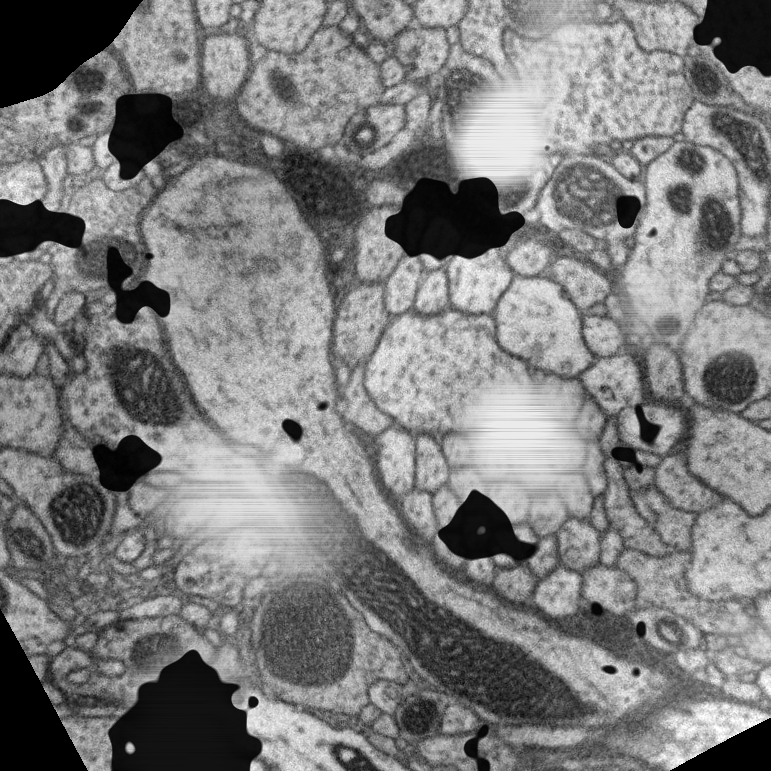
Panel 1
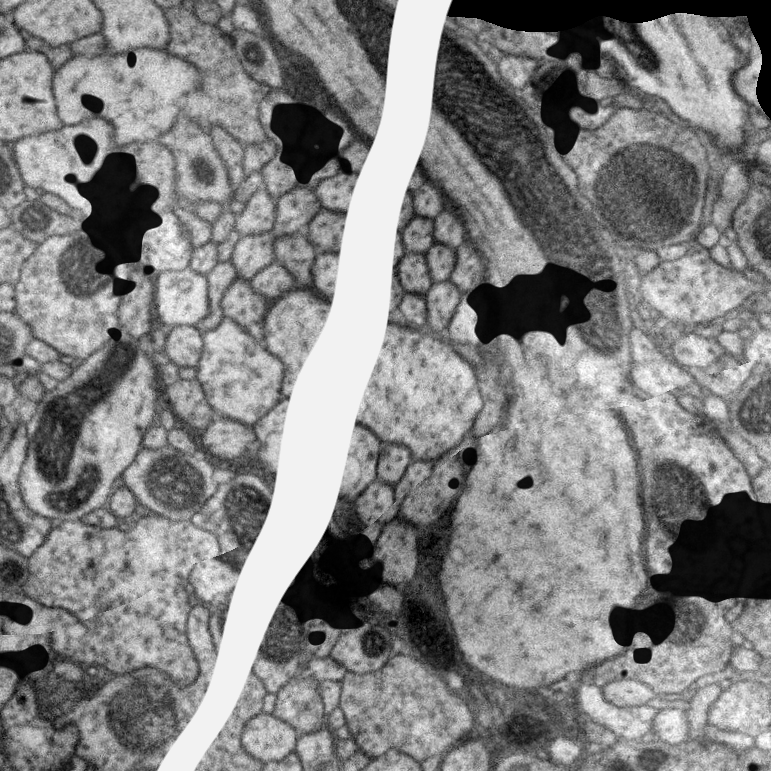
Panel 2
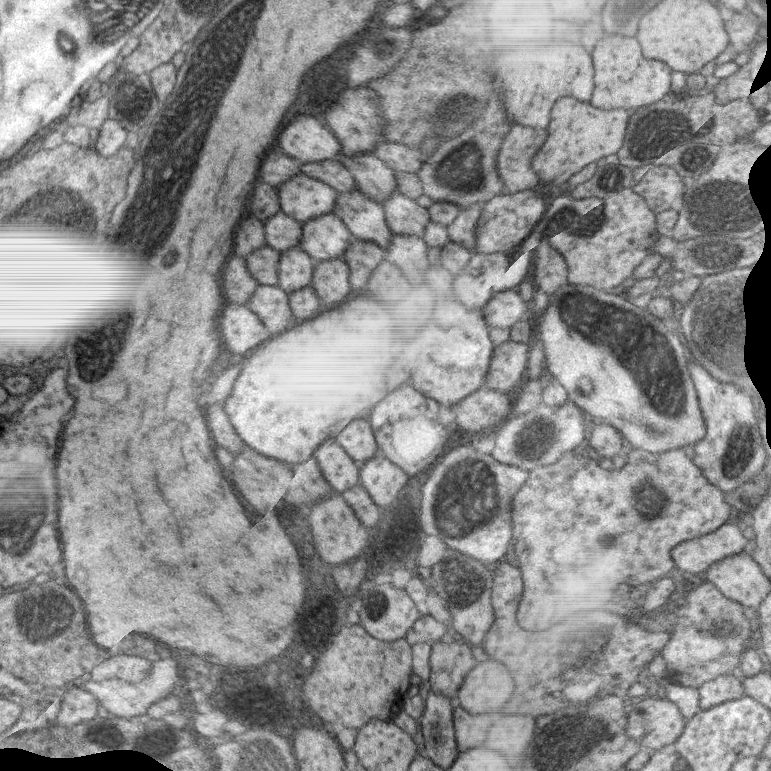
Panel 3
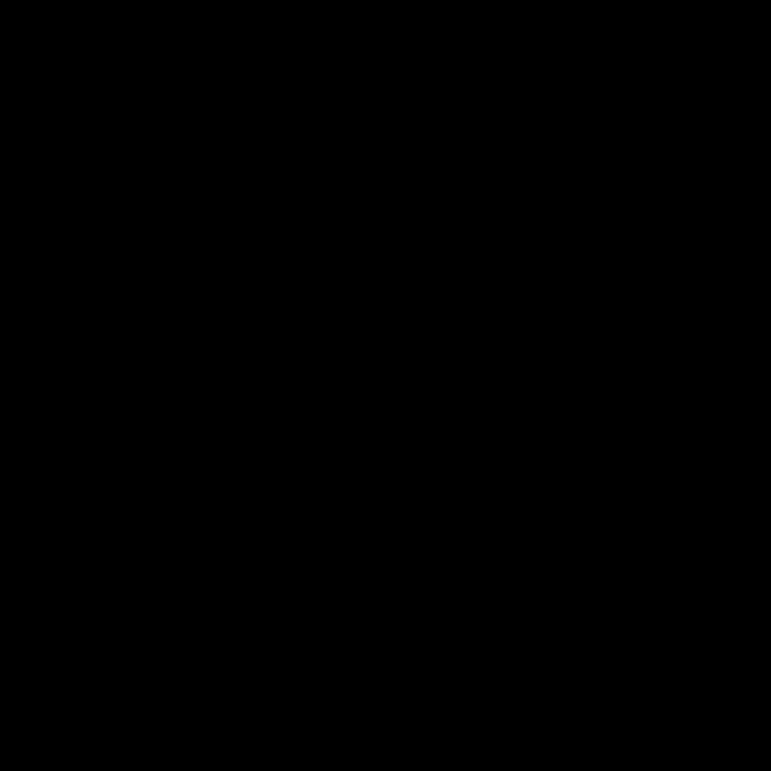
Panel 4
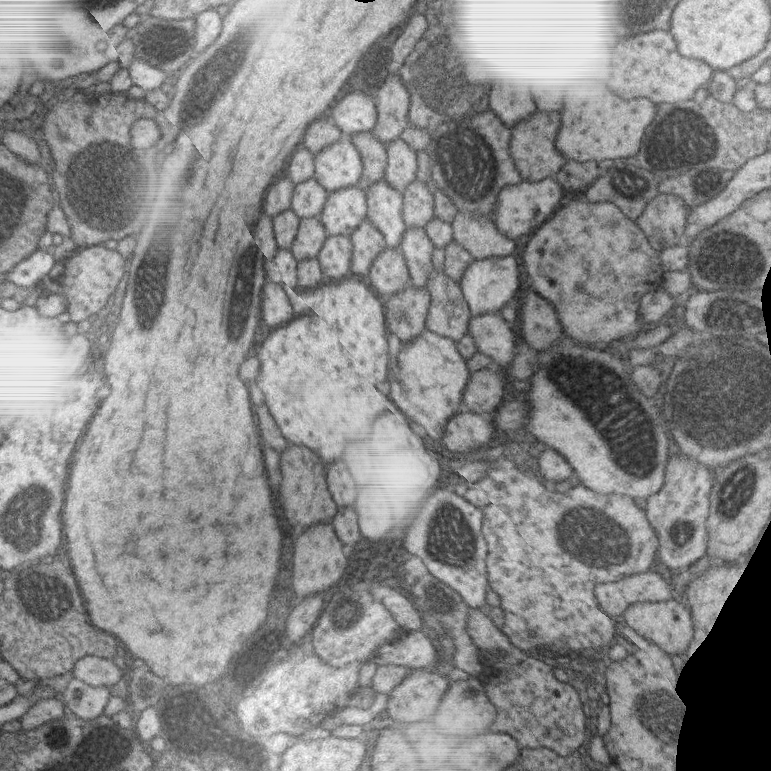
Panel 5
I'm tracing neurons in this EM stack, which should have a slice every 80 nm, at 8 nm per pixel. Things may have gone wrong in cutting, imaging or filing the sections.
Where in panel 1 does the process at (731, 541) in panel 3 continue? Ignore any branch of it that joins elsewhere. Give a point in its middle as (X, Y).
(669, 26)

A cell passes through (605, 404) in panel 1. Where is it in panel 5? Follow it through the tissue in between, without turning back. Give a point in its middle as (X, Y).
(487, 286)

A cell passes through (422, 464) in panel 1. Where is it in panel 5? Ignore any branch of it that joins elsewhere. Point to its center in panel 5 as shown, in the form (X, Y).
(283, 268)

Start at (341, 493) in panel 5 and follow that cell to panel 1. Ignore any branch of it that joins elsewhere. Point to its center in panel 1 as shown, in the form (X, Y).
(400, 286)

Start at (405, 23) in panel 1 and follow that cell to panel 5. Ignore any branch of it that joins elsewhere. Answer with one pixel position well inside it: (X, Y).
(393, 761)

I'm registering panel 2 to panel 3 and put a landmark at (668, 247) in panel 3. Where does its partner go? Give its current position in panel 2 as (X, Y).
(2, 330)

